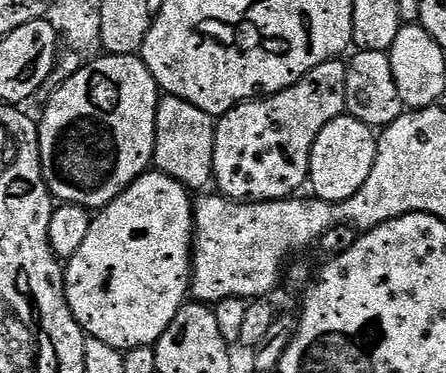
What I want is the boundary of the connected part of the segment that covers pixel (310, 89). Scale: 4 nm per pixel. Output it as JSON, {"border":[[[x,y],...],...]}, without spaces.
{"border":[[[341,58],[316,65],[296,85],[275,95],[239,103],[217,120],[214,129],[214,177],[217,190],[231,201],[288,199],[299,194],[310,178],[310,150],[320,129],[346,111],[347,64]]]}

